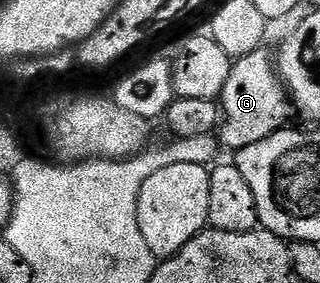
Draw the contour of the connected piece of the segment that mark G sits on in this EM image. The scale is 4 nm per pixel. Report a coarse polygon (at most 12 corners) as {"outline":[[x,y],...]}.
{"outline":[[265,47],[237,57],[220,97],[223,149],[252,146],[292,116]]}

